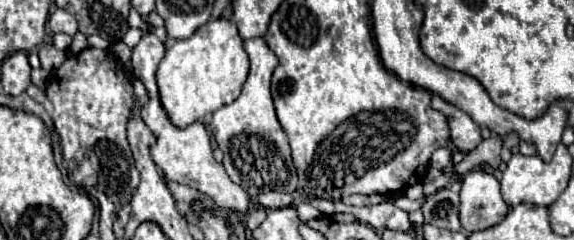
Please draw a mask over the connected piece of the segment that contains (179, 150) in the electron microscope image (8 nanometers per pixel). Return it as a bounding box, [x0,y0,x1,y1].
[140,99,250,213]

